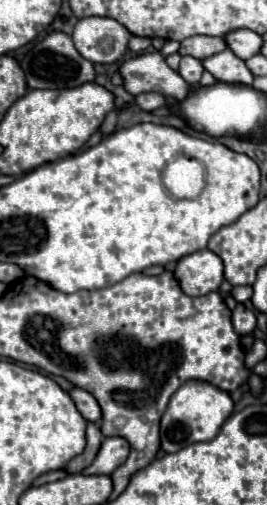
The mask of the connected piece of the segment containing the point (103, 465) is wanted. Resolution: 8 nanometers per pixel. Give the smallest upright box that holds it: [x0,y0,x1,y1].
[84,436,130,474]

